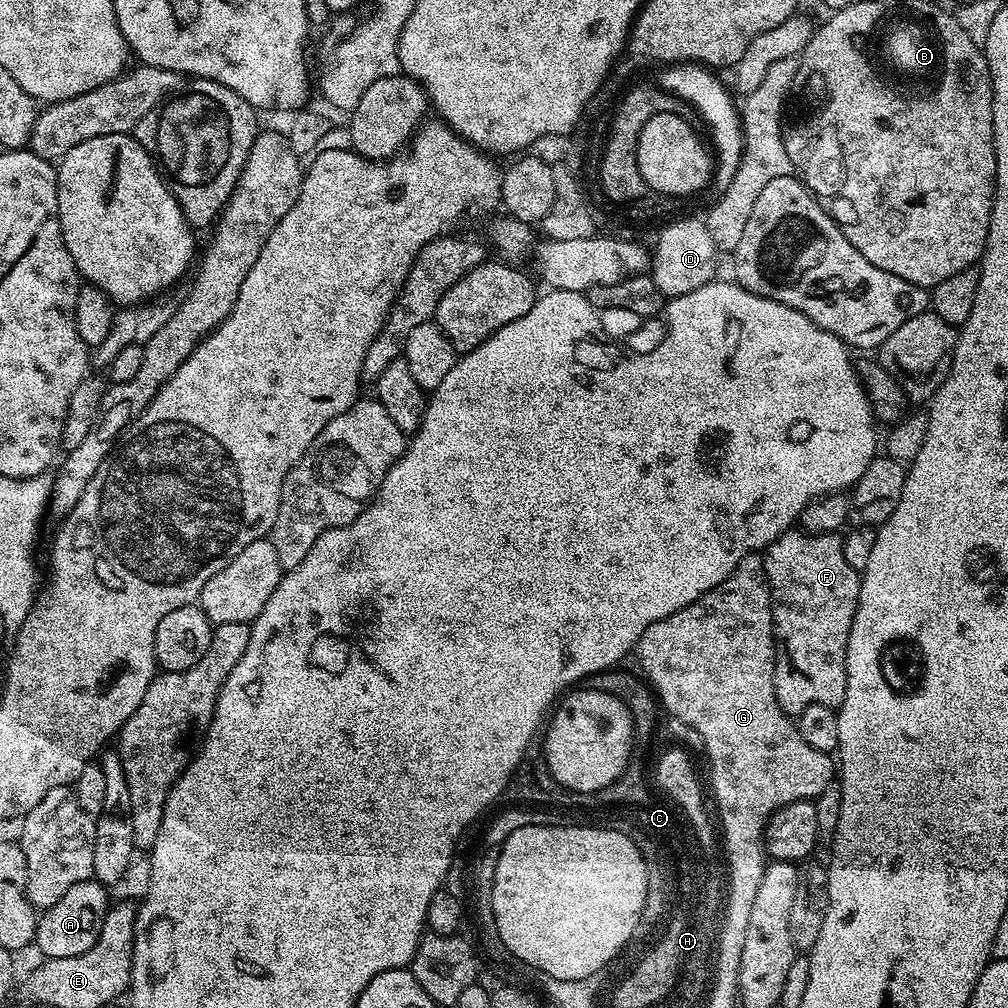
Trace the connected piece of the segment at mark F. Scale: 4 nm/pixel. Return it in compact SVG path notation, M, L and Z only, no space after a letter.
M789 530L782 533L773 544L769 544L763 553L764 569L770 586L770 598L772 599L772 635L776 637L776 669L774 670L774 694L778 698L778 706L790 717L798 717L806 706L821 704L839 709L840 703L846 698L846 650L850 638L850 626L854 622L854 614L860 597L861 573L850 566L844 557L843 539L835 532L823 532L821 536L814 536L811 532L803 530Z

